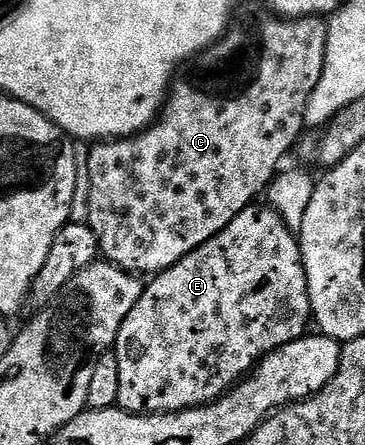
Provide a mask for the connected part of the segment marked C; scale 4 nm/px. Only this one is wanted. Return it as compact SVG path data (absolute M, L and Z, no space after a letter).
M306 17L304 19L272 18L259 20L254 25L253 31L236 31L236 29L226 31L213 46L196 56L195 62L188 68L188 71L190 70L189 75L183 76L184 74L182 74L172 84L159 118L152 125L146 127L144 131L124 139L97 141L90 146L93 148L87 152L89 161L88 224L95 233L100 254L108 262L141 277L152 277L166 271L168 267L173 267L180 259L191 254L196 247L202 247L208 239L219 234L242 209L250 206L256 200L253 198L260 191L262 194L273 182L282 166L282 164L280 165L281 158L293 146L293 150L298 146L299 140L302 138L302 136L300 137L301 131L306 130L305 110L307 109L307 101L311 97L311 93L315 93L315 85L319 85L319 77L323 77L329 29L326 20L321 17Z

